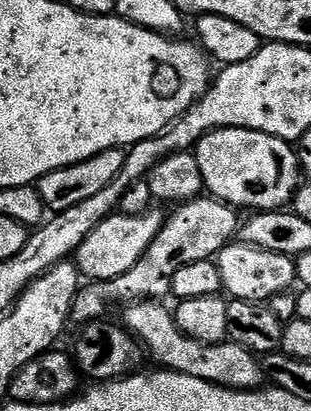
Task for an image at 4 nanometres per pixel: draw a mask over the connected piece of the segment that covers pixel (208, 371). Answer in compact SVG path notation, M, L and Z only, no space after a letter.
M157 301L130 303L124 308L123 326L130 331L142 348L166 371L178 371L187 377L199 377L199 381L214 383L232 391L255 391L262 386L263 372L258 356L243 345L226 341L215 345L203 345L179 329L170 308L161 307Z

